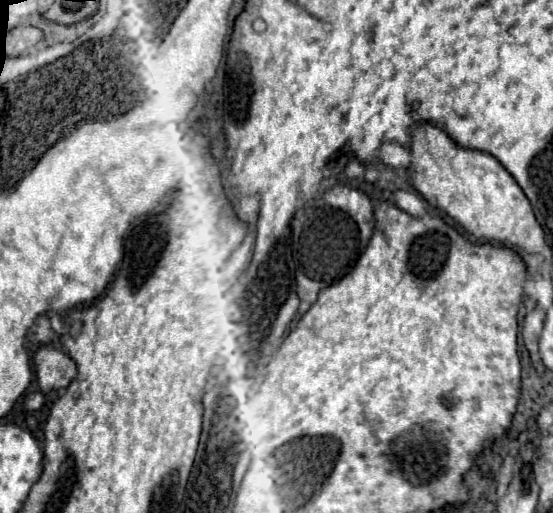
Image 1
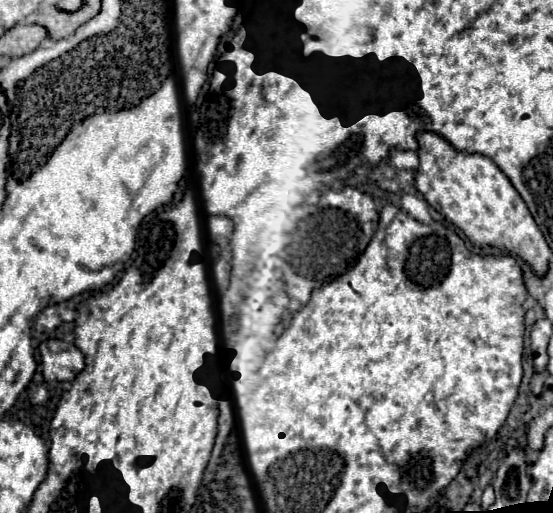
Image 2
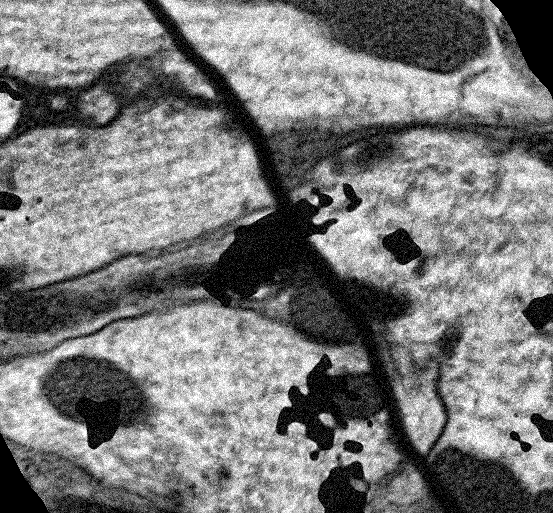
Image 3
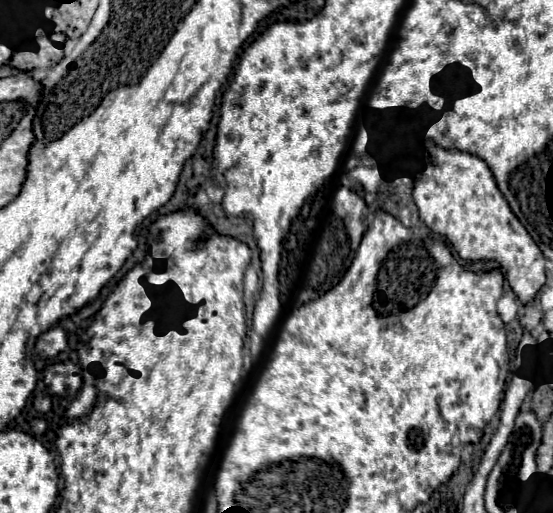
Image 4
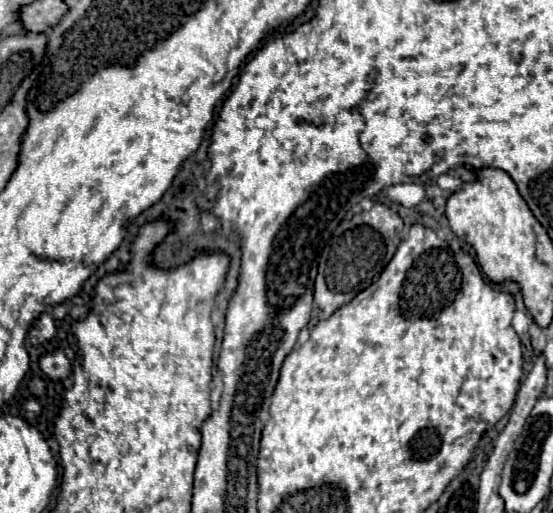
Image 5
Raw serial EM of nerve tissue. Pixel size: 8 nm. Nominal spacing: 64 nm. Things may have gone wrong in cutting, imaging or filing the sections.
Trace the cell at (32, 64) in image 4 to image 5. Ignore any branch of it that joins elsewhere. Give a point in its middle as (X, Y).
(41, 17)

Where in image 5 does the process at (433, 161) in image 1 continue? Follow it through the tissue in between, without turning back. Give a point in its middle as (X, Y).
(489, 213)

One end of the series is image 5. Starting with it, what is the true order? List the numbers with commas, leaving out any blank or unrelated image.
5, 4, 3, 2, 1

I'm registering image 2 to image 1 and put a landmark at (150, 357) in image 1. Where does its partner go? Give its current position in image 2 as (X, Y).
(164, 350)

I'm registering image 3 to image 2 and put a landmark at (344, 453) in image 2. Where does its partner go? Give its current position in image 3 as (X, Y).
(158, 422)

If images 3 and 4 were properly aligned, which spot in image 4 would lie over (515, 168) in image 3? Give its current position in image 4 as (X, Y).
(339, 9)

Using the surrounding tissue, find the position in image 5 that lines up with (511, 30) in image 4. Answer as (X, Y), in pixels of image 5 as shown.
(521, 63)

